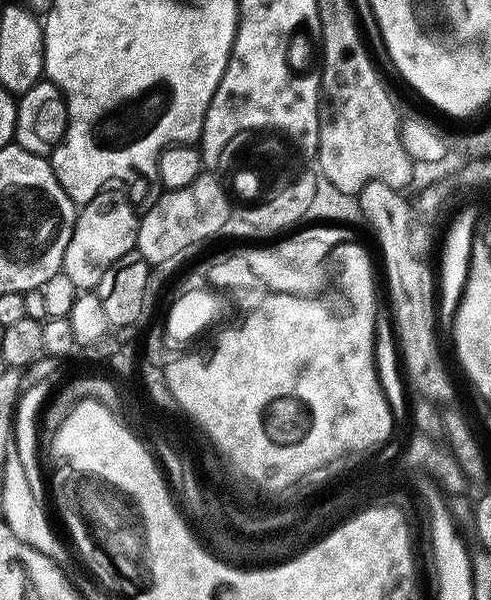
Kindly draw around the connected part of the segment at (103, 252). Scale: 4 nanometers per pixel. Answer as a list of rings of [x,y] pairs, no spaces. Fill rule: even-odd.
[[[99,193],[89,203],[76,212],[73,235],[69,235],[69,247],[65,247],[62,273],[69,275],[81,291],[94,290],[101,283],[101,275],[121,259],[121,255],[136,248],[135,240],[139,234],[140,214],[132,205],[128,194]]]

